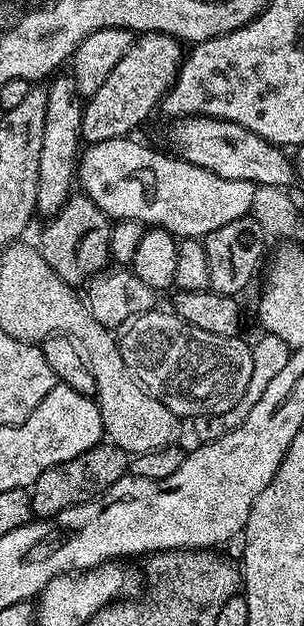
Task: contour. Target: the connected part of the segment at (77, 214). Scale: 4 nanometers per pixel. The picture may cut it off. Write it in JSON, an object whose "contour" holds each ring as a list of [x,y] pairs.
{"contour":[[[76,192],[58,211],[47,219],[44,231],[40,234],[38,249],[40,255],[54,268],[54,272],[69,286],[76,288],[96,277],[109,265],[108,240],[112,231],[112,222],[107,214],[90,201],[82,192]]]}

